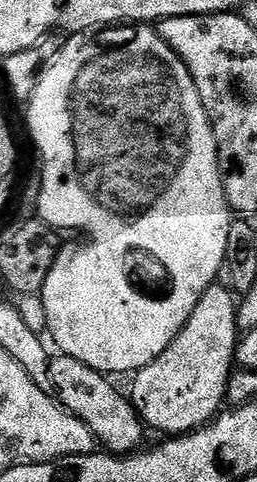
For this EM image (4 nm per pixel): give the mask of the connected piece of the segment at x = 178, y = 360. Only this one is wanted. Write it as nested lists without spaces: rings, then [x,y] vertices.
[[[214,283],[209,286],[207,291],[203,291],[199,303],[195,303],[195,311],[191,315],[191,319],[187,319],[187,323],[181,328],[179,335],[175,335],[175,339],[167,347],[167,351],[163,351],[163,355],[159,355],[151,363],[147,363],[147,367],[138,369],[136,373],[132,374],[131,402],[146,426],[150,430],[158,429],[159,432],[165,433],[161,435],[184,435],[192,433],[194,429],[201,429],[222,412],[221,404],[226,404],[229,378],[235,372],[239,340],[237,328],[239,301],[232,288],[222,285]]]

